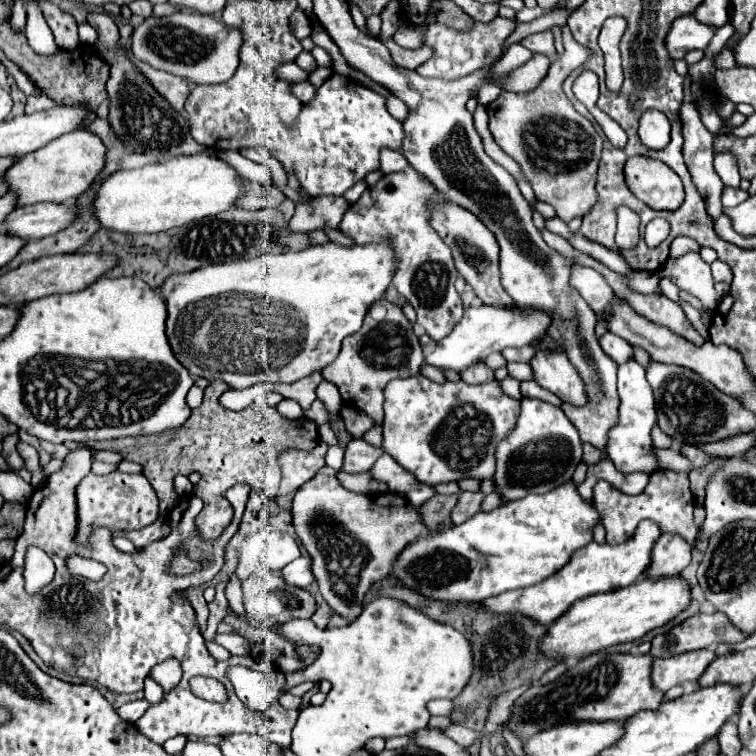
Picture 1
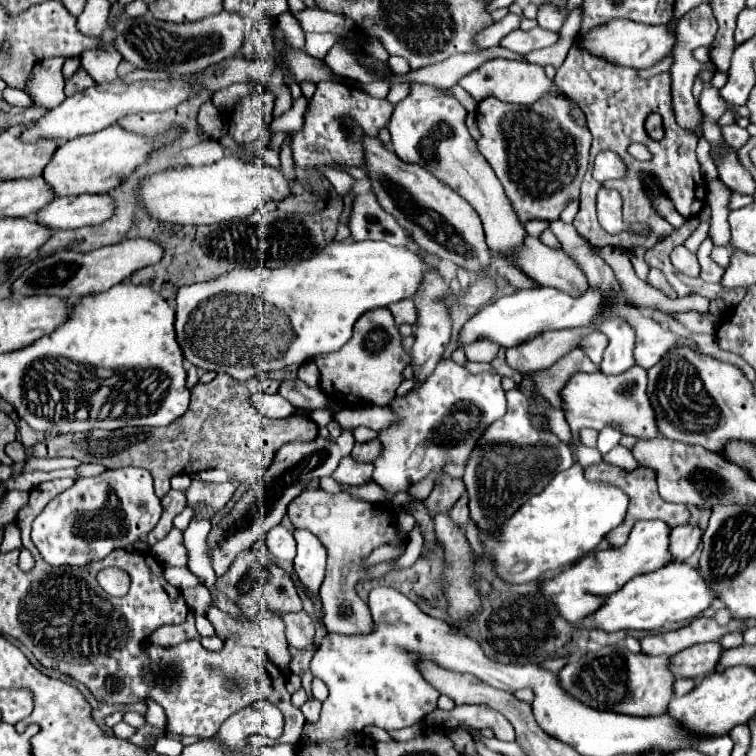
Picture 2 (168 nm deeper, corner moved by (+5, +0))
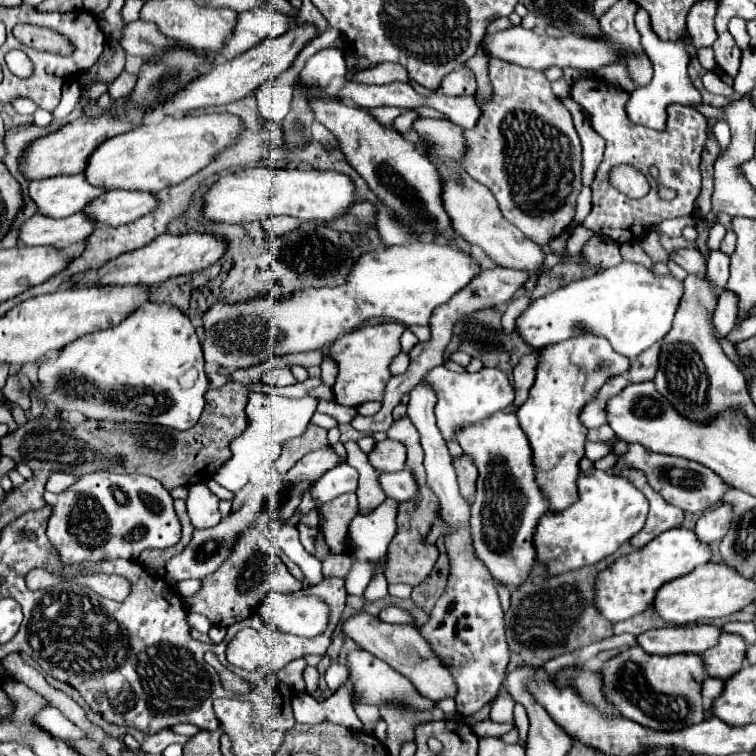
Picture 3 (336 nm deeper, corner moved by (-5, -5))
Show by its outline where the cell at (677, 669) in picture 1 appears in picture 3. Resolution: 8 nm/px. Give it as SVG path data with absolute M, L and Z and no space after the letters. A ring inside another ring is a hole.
M722 633L718 645L710 647L702 657L710 677L726 679L742 669L742 663L746 659L746 643L740 635Z

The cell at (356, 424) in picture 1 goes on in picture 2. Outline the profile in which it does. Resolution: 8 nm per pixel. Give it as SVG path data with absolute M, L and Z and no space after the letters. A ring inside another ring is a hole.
M360 404L360 406L346 406L340 408L334 416L334 420L340 424L342 430L354 430L358 426L366 426L372 430L382 430L388 424L392 424L396 420L396 416L392 414L390 406L372 406L372 404Z

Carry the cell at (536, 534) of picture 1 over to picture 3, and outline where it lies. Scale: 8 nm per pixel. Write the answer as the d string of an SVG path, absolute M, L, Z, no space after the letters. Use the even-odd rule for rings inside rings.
M582 471L578 477L580 499L564 513L546 513L536 529L538 561L548 567L548 573L564 573L592 565L612 555L622 543L632 539L646 523L648 499L628 479L614 477L606 471Z

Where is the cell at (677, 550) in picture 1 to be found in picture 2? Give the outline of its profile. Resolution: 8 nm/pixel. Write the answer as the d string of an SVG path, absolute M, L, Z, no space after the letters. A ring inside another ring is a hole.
M676 526L670 530L670 554L672 560L688 560L696 546L700 544L700 530L696 526Z

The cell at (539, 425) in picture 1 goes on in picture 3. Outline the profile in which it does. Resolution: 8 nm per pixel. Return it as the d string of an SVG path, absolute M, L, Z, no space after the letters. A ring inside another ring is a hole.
M494 413L478 425L464 425L456 441L478 467L476 501L472 505L470 533L476 557L486 565L496 583L520 587L536 565L534 531L546 513L546 497L540 493L532 467L532 449L514 413Z

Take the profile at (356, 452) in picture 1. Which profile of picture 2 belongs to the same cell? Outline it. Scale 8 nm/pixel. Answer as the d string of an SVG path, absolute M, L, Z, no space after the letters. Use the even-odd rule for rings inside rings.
M370 440L370 442L356 442L352 448L352 458L358 462L374 462L380 454L380 442L378 440Z

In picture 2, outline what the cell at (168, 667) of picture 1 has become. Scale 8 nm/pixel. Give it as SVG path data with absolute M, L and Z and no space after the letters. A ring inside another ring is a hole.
M146 700L146 706L148 706L148 710L146 710L146 722L152 724L152 726L156 726L156 728L164 728L166 716L164 716L160 704L156 704L154 700Z

